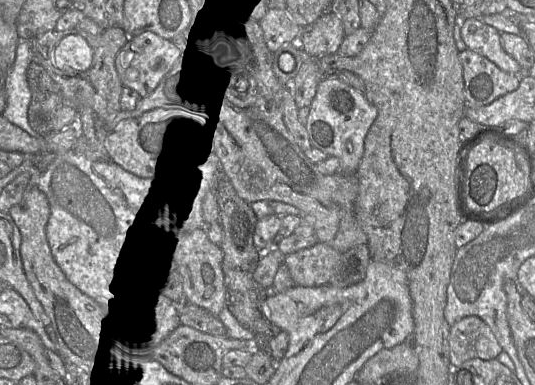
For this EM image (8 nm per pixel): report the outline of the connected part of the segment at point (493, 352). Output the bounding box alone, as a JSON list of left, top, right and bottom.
[448,315,503,367]

